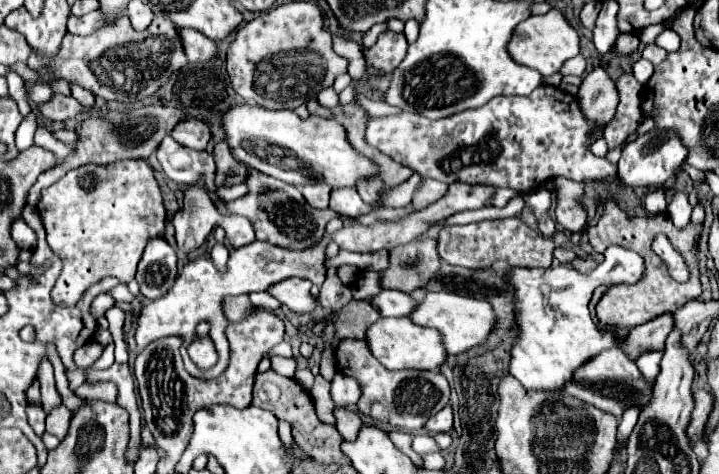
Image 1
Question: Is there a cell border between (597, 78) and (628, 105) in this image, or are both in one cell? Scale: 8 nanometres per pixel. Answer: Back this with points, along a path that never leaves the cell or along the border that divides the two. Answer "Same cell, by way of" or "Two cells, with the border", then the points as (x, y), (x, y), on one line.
Two cells, with the border (603, 137), (604, 127), (613, 119), (613, 116), (615, 115), (619, 103), (619, 93), (616, 87), (615, 78)

